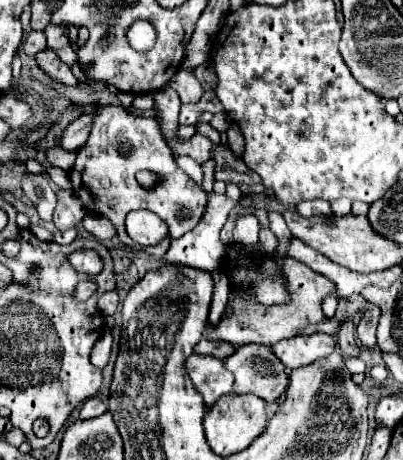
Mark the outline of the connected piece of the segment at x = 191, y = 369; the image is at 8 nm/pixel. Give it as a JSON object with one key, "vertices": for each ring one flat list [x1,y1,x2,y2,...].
{"vertices":[[188,356,186,370,196,390,204,396,206,406,212,406,222,394,232,392,234,376,226,370,224,360,218,360,216,356]]}

